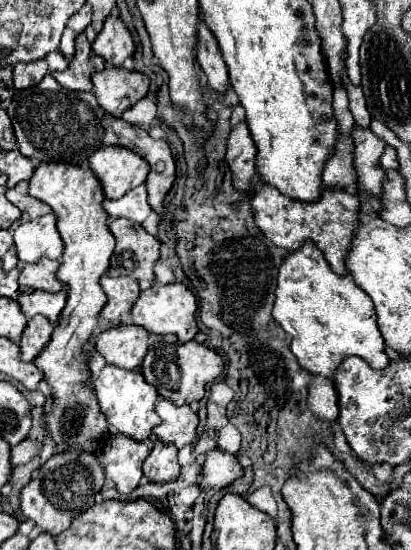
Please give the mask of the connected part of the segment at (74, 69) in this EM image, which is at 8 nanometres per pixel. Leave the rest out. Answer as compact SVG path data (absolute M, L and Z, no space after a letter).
M85 34L77 36L77 52L73 60L69 62L69 68L63 72L51 74L61 86L67 86L67 90L91 90L91 74L103 70L105 60L97 56L91 50L91 42Z

